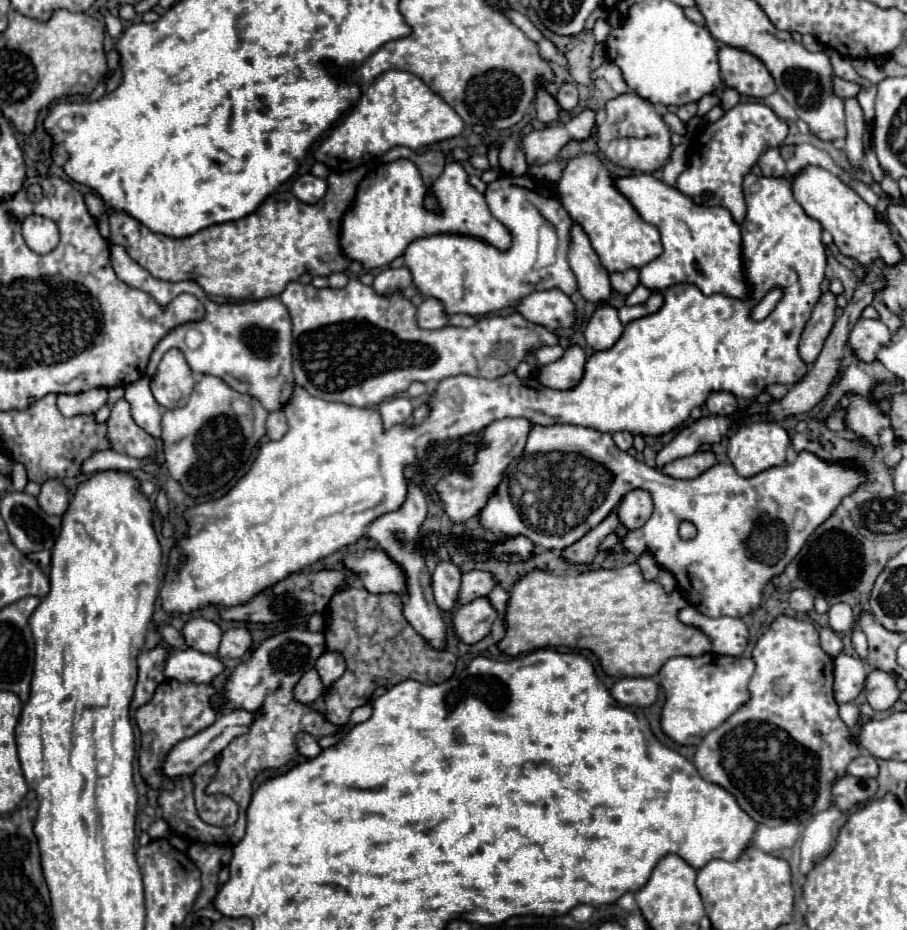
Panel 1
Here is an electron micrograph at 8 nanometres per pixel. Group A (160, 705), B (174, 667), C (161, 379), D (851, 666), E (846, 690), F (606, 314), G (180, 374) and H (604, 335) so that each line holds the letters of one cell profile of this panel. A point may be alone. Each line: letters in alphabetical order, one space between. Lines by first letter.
A
B
C G
D E
F H

